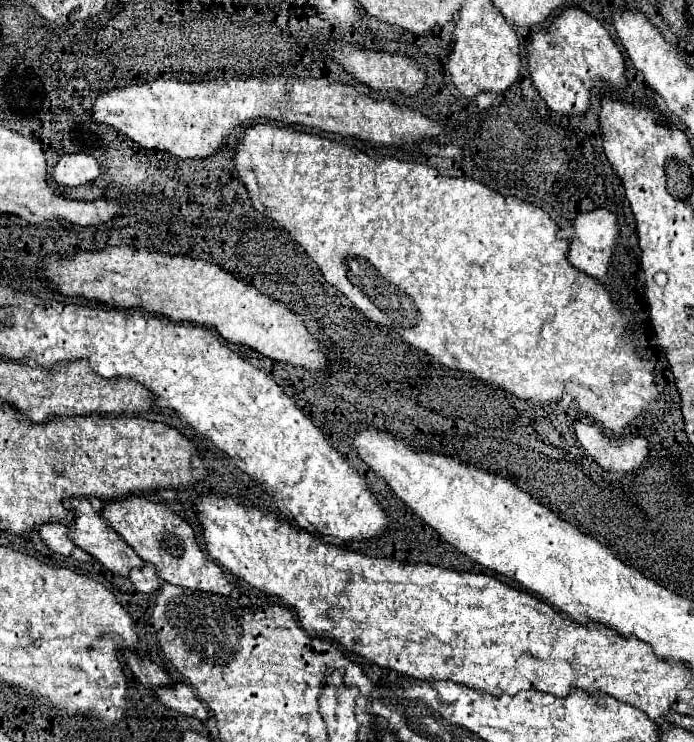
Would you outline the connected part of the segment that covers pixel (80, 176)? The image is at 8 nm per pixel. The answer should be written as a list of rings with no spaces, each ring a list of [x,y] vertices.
[[[85,153],[66,154],[51,169],[51,181],[59,187],[77,187],[99,175],[97,161]]]

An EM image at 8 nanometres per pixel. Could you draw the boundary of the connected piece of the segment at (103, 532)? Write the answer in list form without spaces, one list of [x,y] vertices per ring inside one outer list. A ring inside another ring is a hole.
[[[67,499],[63,501],[67,507],[71,507],[75,511],[75,521],[71,523],[71,539],[75,541],[75,545],[79,545],[83,551],[87,551],[89,555],[93,555],[107,571],[115,573],[115,575],[123,575],[127,577],[131,573],[131,569],[141,569],[143,561],[139,559],[139,555],[109,527],[109,523],[91,507],[91,503],[87,499]]]

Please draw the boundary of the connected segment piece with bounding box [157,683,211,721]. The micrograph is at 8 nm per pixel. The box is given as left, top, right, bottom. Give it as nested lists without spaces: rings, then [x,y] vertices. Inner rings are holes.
[[[177,683],[173,689],[159,689],[157,697],[163,705],[189,717],[197,717],[199,721],[207,721],[211,717],[203,703],[191,693],[191,689],[185,683]]]

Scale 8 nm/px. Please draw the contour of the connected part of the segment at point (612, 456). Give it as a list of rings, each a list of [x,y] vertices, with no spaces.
[[[581,417],[573,421],[573,429],[583,451],[601,467],[601,477],[607,477],[607,471],[633,473],[647,461],[647,441],[641,435],[631,441],[611,441],[611,433],[599,433],[595,421],[581,421]]]

